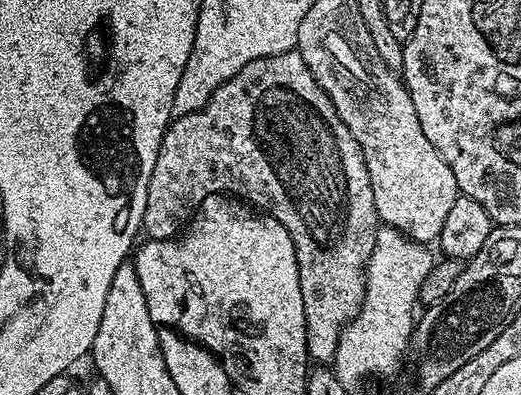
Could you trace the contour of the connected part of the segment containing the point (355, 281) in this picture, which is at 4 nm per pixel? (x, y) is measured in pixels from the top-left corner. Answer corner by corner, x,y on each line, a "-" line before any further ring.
297,49
289,50
288,52
280,52
276,56
264,56
260,60
252,60
252,64
244,64
244,68
240,68
240,72
236,72
236,76
232,76
232,80
228,80
224,84
220,84
220,88
216,88
216,92
212,92
212,96
208,100
208,104
204,104
202,110
192,112
188,116
180,116
171,121
170,126
166,129
164,140
160,144
160,152
156,156
156,168
152,168
152,176
148,180
148,200
144,208
144,216
142,217
142,230
145,237
150,240
164,240
165,238
173,238
189,223
193,213
197,210
200,203
210,194
220,194
225,192
227,195
233,196
255,208
259,211
270,214
276,220
280,220
280,224
284,224
284,228
288,230
288,236
292,236
292,248
296,248
296,268
300,272
300,296
304,296
304,320
306,321
306,352
311,359
314,358
315,363
330,364
334,361
334,353
336,352
336,344
342,335
342,329
351,322
360,312
360,308
364,304
364,296
366,295
366,265
372,256
374,246
378,242
378,231
380,223
378,213
376,212
376,204
372,200
372,184
368,180
368,168
364,164
364,156
360,152
360,148
356,144
356,140
352,136
352,132
348,132
348,128
340,120
340,116
334,110
334,105
330,102
330,97
318,87
317,80
312,76
312,72
308,68
308,64
304,64
304,60
299,56

